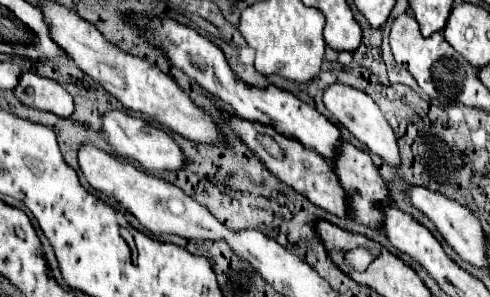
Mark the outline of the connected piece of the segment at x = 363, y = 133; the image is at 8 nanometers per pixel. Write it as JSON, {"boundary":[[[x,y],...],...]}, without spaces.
{"boundary":[[[332,84],[326,88],[324,96],[322,96],[324,106],[330,110],[330,114],[334,116],[334,120],[338,124],[342,124],[344,128],[348,128],[352,132],[352,136],[356,136],[362,144],[366,144],[374,154],[382,156],[388,164],[398,166],[400,162],[400,154],[398,154],[398,144],[396,144],[396,136],[390,128],[390,124],[386,122],[386,118],[382,116],[382,112],[378,110],[378,106],[374,104],[374,100],[370,96],[366,96],[364,92],[352,88],[352,86],[344,86],[344,84]]]}

